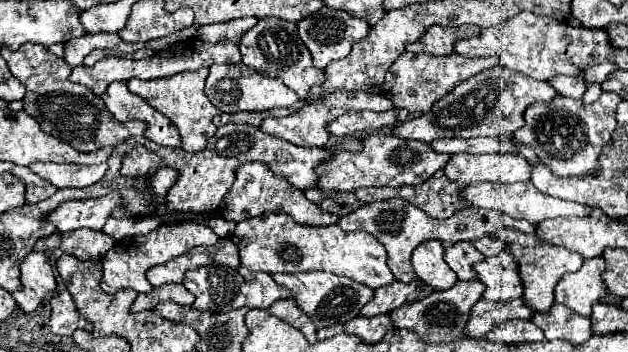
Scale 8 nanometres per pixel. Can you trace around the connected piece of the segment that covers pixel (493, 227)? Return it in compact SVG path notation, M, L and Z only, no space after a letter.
M388 199L388 201L380 201L380 203L372 203L366 205L362 209L352 211L346 217L338 219L338 225L344 231L366 231L370 235L374 235L388 251L388 267L394 273L394 277L402 283L410 283L416 279L414 269L410 265L410 257L412 251L430 239L440 239L446 243L458 243L458 241L472 241L472 239L480 239L488 233L496 233L502 227L512 227L512 229L520 229L524 233L534 233L534 225L528 221L520 221L514 217L508 217L506 213L500 213L496 209L480 209L480 207L468 207L462 209L458 213L454 213L448 219L432 219L428 217L424 211L416 209L414 205L408 205L406 201L400 199Z

